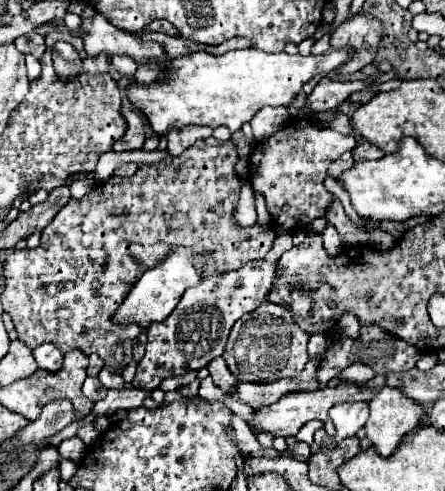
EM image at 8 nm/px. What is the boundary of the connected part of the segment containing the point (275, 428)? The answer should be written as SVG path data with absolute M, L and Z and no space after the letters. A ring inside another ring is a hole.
M375 376L371 382L367 382L369 386L375 386L375 388L369 388L369 390L361 390L357 384L351 384L351 386L327 386L327 388L321 388L321 390L315 390L315 392L307 392L307 394L287 394L287 398L279 398L279 402L271 404L271 406L261 406L259 410L255 410L255 416L249 424L249 428L253 430L253 434L261 434L261 432L267 432L271 436L295 436L297 430L307 424L309 420L325 420L329 416L329 408L335 406L335 402L345 402L347 398L351 398L353 402L355 400L365 400L369 402L383 386L385 386L385 376Z

